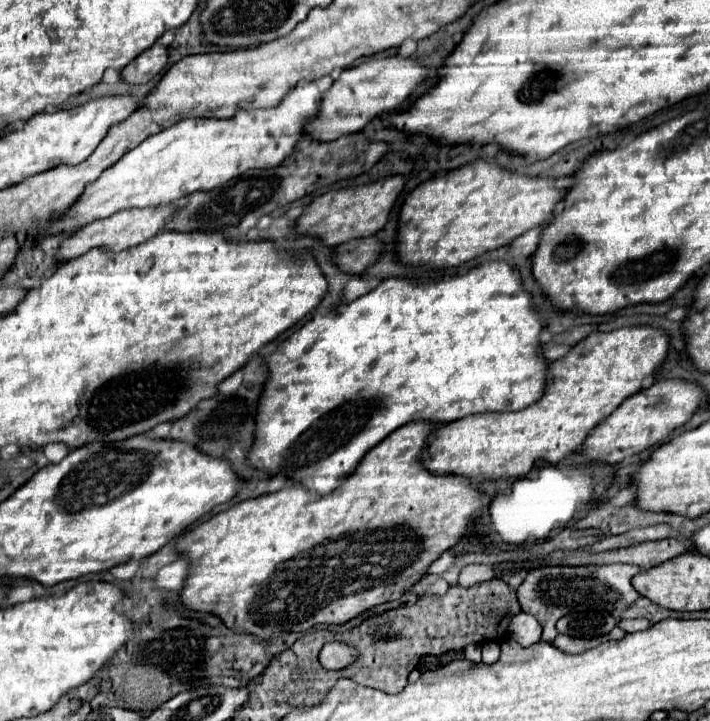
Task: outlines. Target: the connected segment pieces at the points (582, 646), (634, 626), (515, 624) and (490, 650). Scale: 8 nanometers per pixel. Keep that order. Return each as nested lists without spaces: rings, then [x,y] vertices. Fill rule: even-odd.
[[[558,635],[552,645],[564,653],[570,653],[570,655],[576,655],[576,653],[584,653],[592,647],[596,647],[598,643],[602,643],[600,639],[592,639],[592,641],[586,641],[586,639],[574,639],[574,637],[568,637],[568,635]]]
[[[620,619],[618,625],[628,631],[628,633],[634,633],[634,631],[644,631],[650,627],[650,621],[648,619]]]
[[[520,611],[518,615],[512,617],[510,627],[508,627],[508,637],[518,641],[522,647],[538,643],[540,635],[542,635],[542,627],[540,627],[540,623],[532,615]]]
[[[496,641],[482,645],[482,661],[484,663],[494,663],[494,661],[498,661],[498,657],[500,657],[500,645]]]

